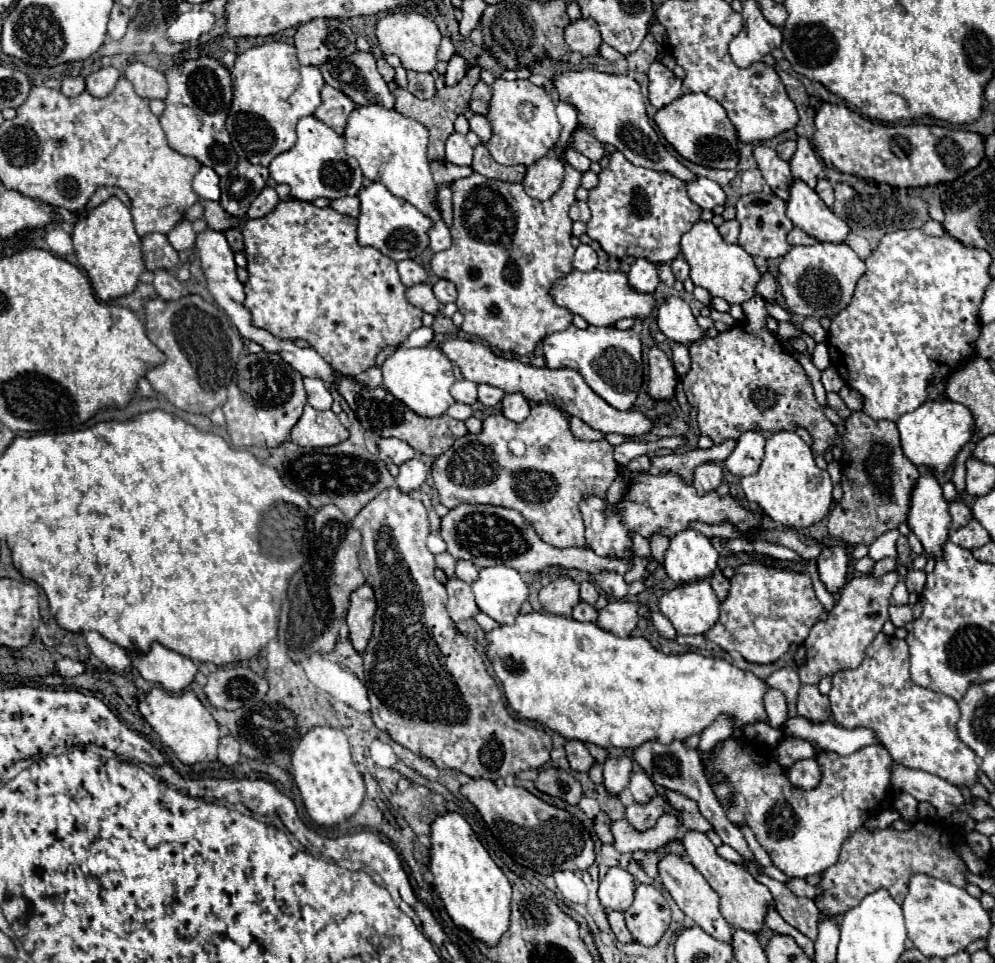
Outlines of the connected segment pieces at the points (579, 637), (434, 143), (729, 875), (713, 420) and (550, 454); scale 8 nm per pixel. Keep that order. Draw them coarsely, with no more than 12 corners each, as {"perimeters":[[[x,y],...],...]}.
{"perimeters":[[[548,612],[486,632],[518,718],[606,750],[768,722],[768,686]],[[480,68],[428,100],[396,88],[396,110],[430,132],[428,160],[444,160],[444,142],[466,110]],[[686,832],[690,864],[720,896],[734,928],[758,932],[770,890],[718,856],[706,834]],[[760,318],[688,348],[682,378],[714,444],[836,430]],[[532,404],[432,464],[446,508],[520,512],[554,548],[588,548],[584,496],[606,498],[614,446]]]}

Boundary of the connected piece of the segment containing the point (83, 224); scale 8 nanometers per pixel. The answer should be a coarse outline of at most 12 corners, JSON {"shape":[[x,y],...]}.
{"shape":[[110,196],[74,224],[94,294],[130,294],[146,272],[130,210]]}

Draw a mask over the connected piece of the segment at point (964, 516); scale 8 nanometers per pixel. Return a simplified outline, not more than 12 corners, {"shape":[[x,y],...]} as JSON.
{"shape":[[950,502],[950,530],[958,530],[972,520],[964,502]]}

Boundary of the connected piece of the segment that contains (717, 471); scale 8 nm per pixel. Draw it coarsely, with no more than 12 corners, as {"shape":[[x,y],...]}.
{"shape":[[714,462],[700,464],[694,472],[698,494],[716,490],[724,472]]}

